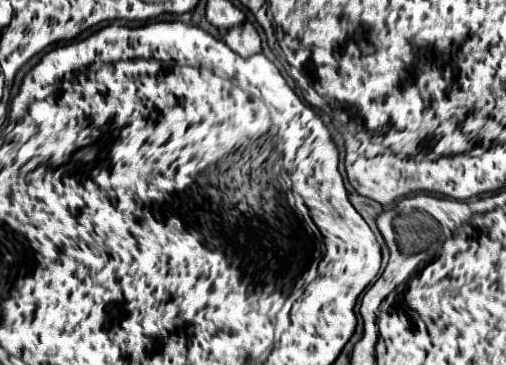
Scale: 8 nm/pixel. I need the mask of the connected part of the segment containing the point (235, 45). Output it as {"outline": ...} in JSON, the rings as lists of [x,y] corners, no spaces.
{"outline":[[[246,22],[246,24],[242,24],[242,26],[234,28],[234,30],[228,30],[224,34],[224,42],[236,54],[240,54],[242,58],[250,58],[250,56],[262,52],[262,40],[260,40],[256,28],[250,22]]]}

